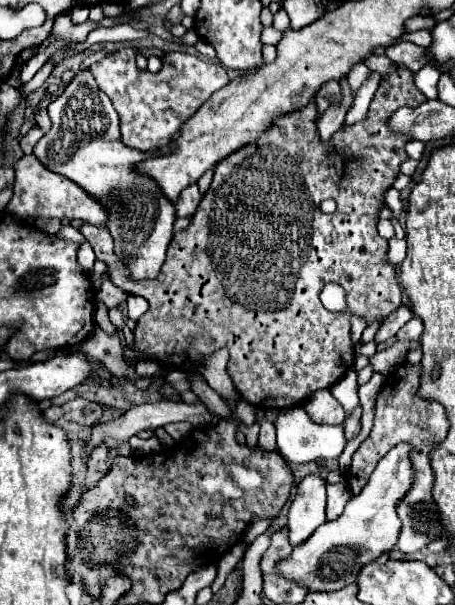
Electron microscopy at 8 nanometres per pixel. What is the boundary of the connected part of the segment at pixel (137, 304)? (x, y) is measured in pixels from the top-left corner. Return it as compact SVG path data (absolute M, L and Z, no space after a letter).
M129 295L129 299L127 299L127 315L129 315L129 319L137 321L137 319L139 319L139 317L141 317L148 308L149 304L146 299Z

